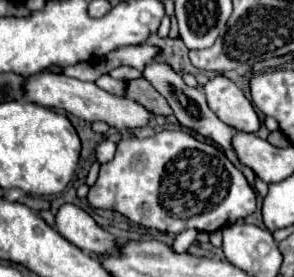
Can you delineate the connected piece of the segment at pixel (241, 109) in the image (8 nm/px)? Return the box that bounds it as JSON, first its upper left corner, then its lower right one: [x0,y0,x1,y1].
[201,76,261,132]

